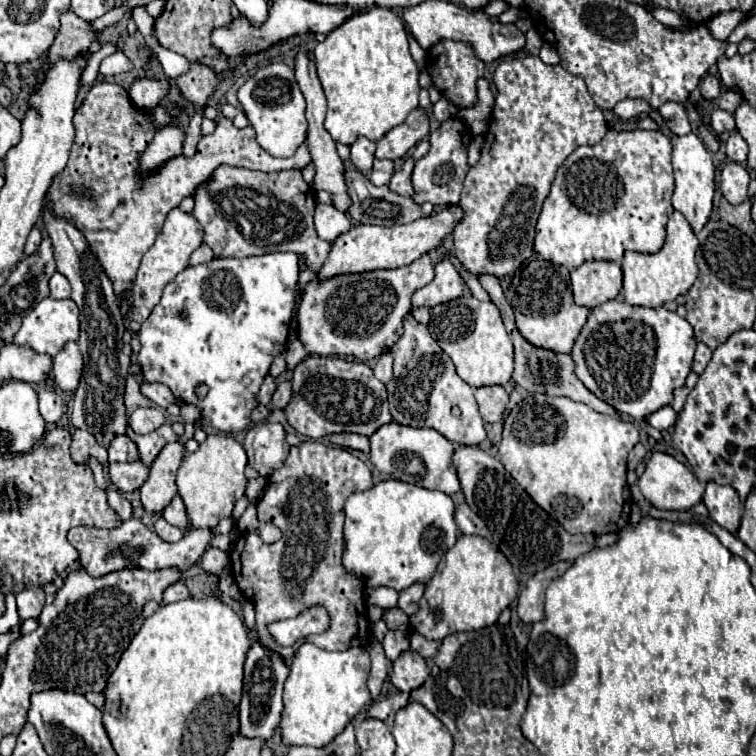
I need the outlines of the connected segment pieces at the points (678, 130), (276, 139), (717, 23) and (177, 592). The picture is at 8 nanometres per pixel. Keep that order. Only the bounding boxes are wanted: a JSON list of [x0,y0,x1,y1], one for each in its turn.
[[655,102,691,134],[239,62,307,158],[707,10,745,40],[163,582,191,604]]

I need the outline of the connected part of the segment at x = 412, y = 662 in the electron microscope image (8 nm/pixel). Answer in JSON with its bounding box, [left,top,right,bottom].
[391,650,429,692]

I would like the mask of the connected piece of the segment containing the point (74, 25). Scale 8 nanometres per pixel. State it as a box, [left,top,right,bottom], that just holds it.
[41,10,99,70]

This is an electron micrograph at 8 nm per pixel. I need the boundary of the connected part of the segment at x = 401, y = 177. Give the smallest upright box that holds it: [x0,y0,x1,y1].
[389,156,415,198]

